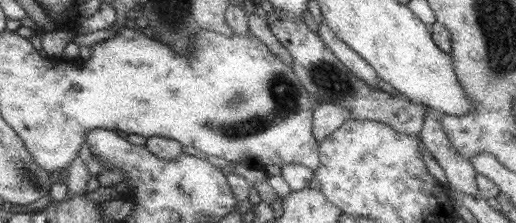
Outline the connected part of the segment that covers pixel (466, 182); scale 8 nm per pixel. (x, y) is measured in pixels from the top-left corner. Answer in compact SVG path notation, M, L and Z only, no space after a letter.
M432 109L426 110L425 127L418 135L425 147L444 169L450 191L464 192L472 196L479 195L477 189L477 170L472 162L458 153L450 141L439 115Z

